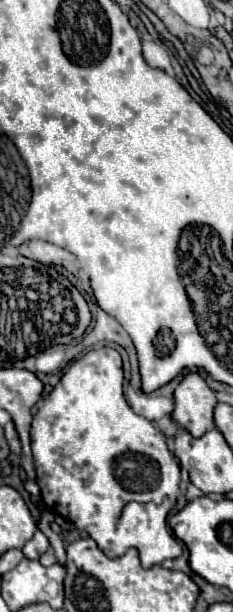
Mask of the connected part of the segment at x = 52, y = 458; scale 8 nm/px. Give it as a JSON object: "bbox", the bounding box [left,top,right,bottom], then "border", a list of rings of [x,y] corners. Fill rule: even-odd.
{"bbox":[31,350,181,568],"border":[[[91,350],[69,366],[33,416],[31,450],[37,470],[37,484],[47,508],[63,518],[67,514],[67,520],[71,520],[79,530],[87,532],[109,558],[115,558],[117,554],[123,556],[129,546],[135,546],[139,550],[141,566],[151,568],[181,554],[181,544],[171,536],[167,526],[167,514],[181,493],[179,466],[165,444],[165,436],[157,432],[149,420],[137,416],[125,402],[123,362],[117,350]]]}

